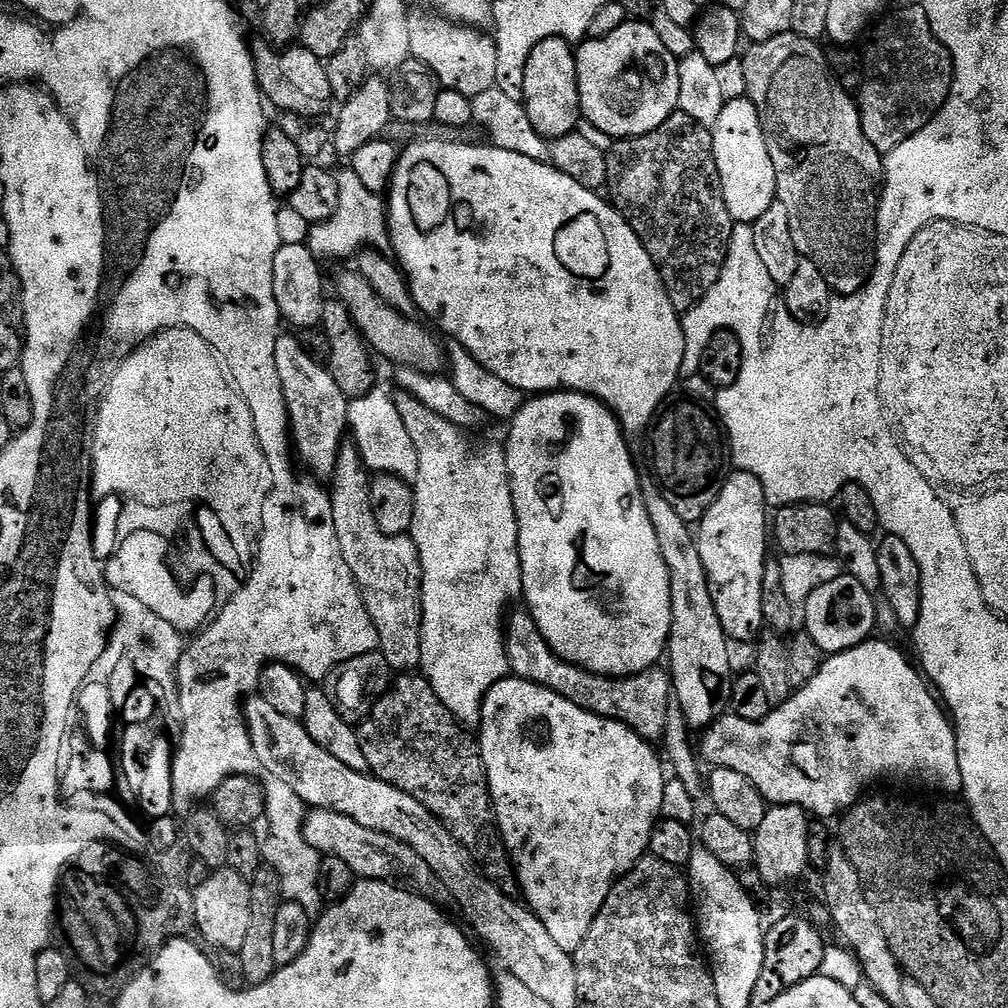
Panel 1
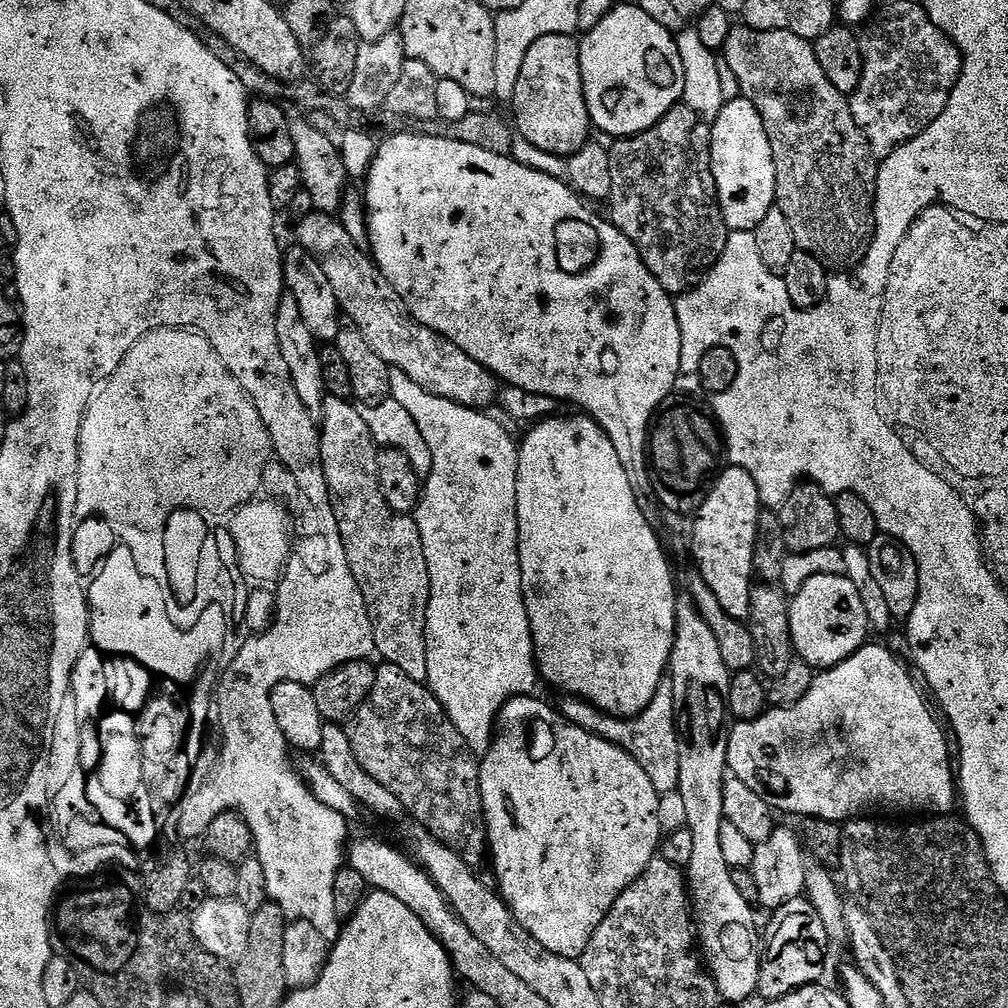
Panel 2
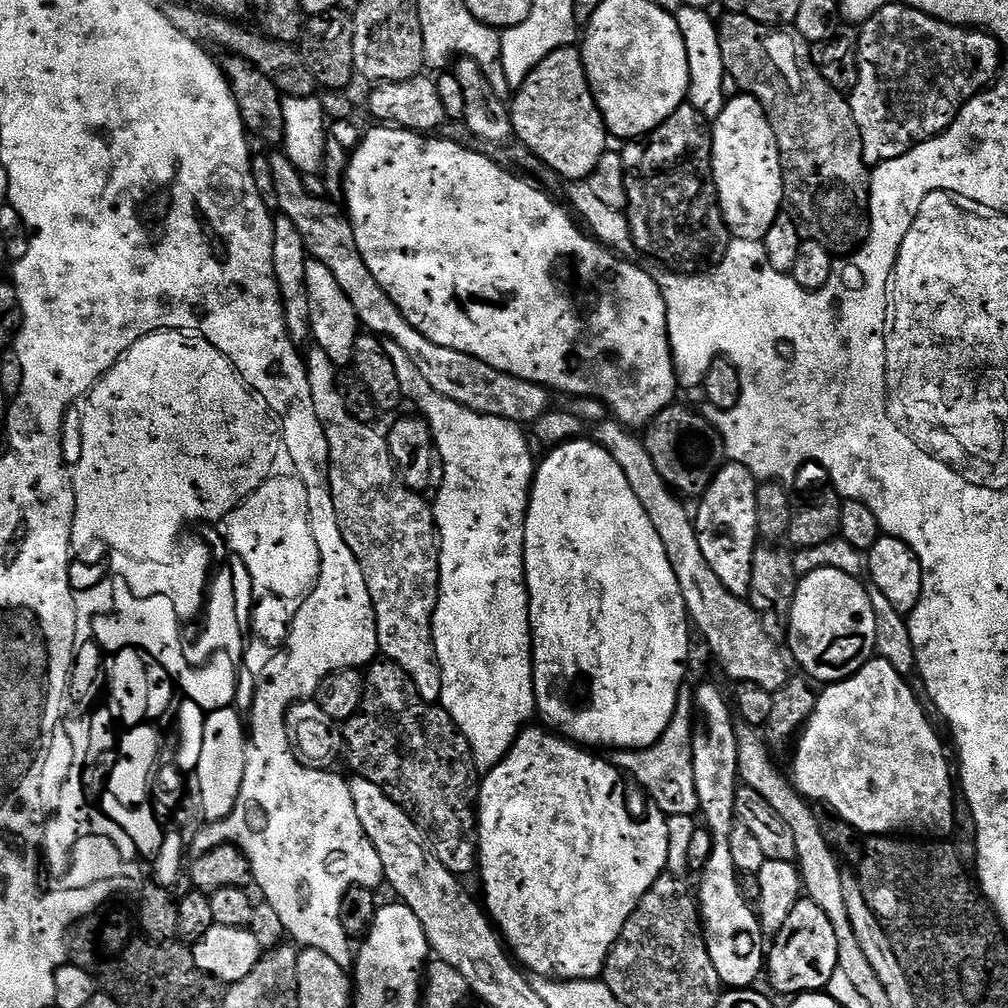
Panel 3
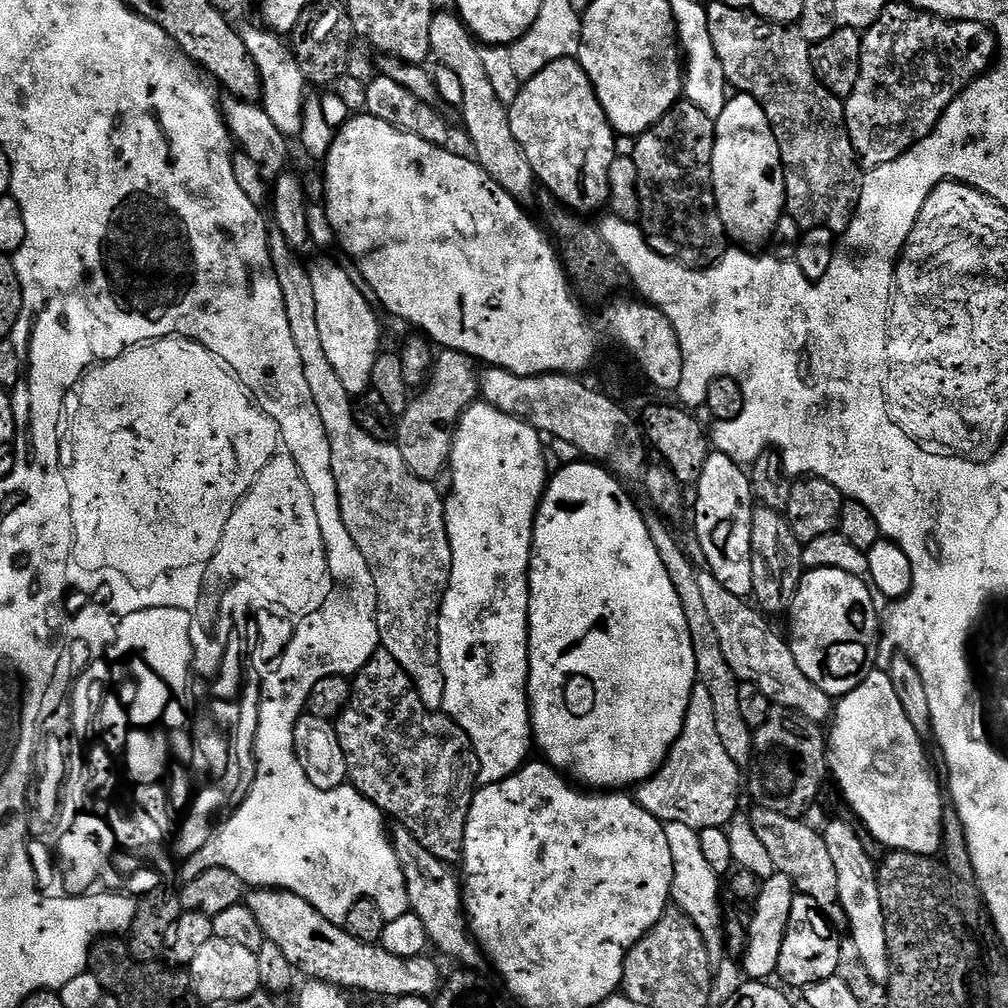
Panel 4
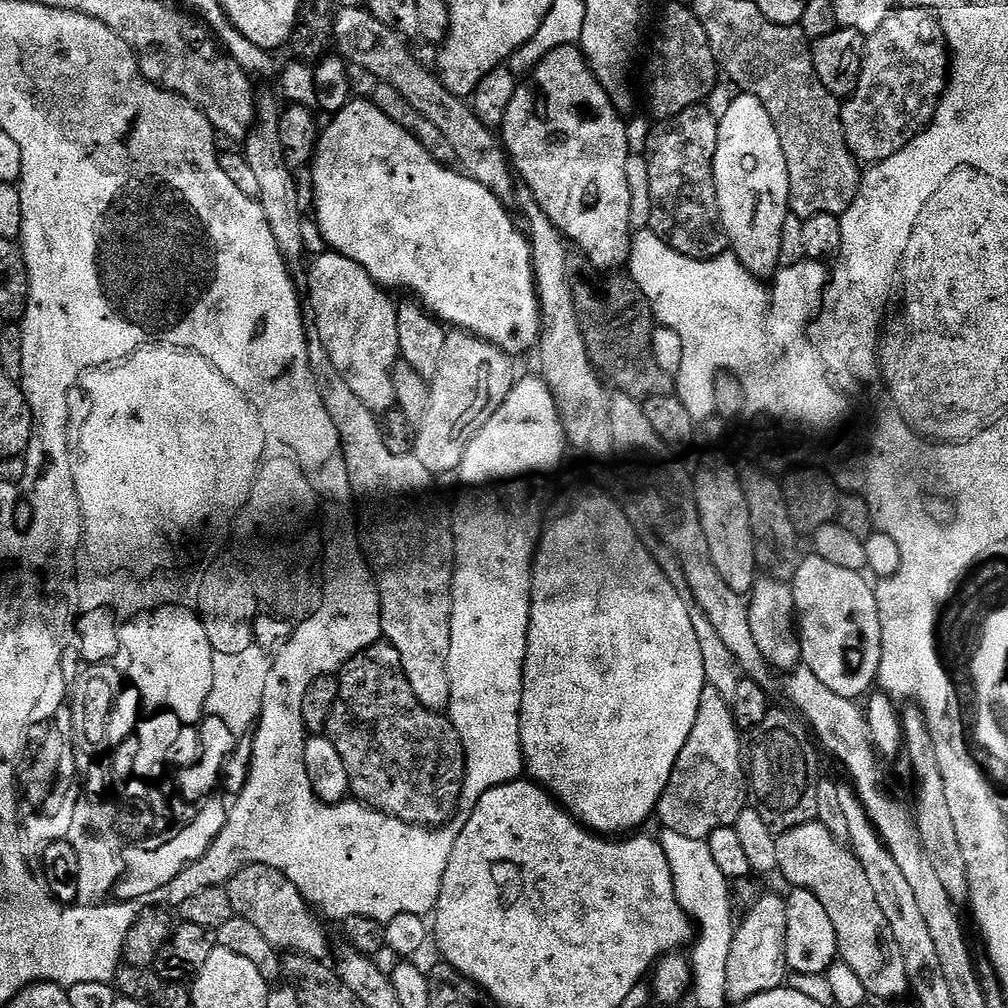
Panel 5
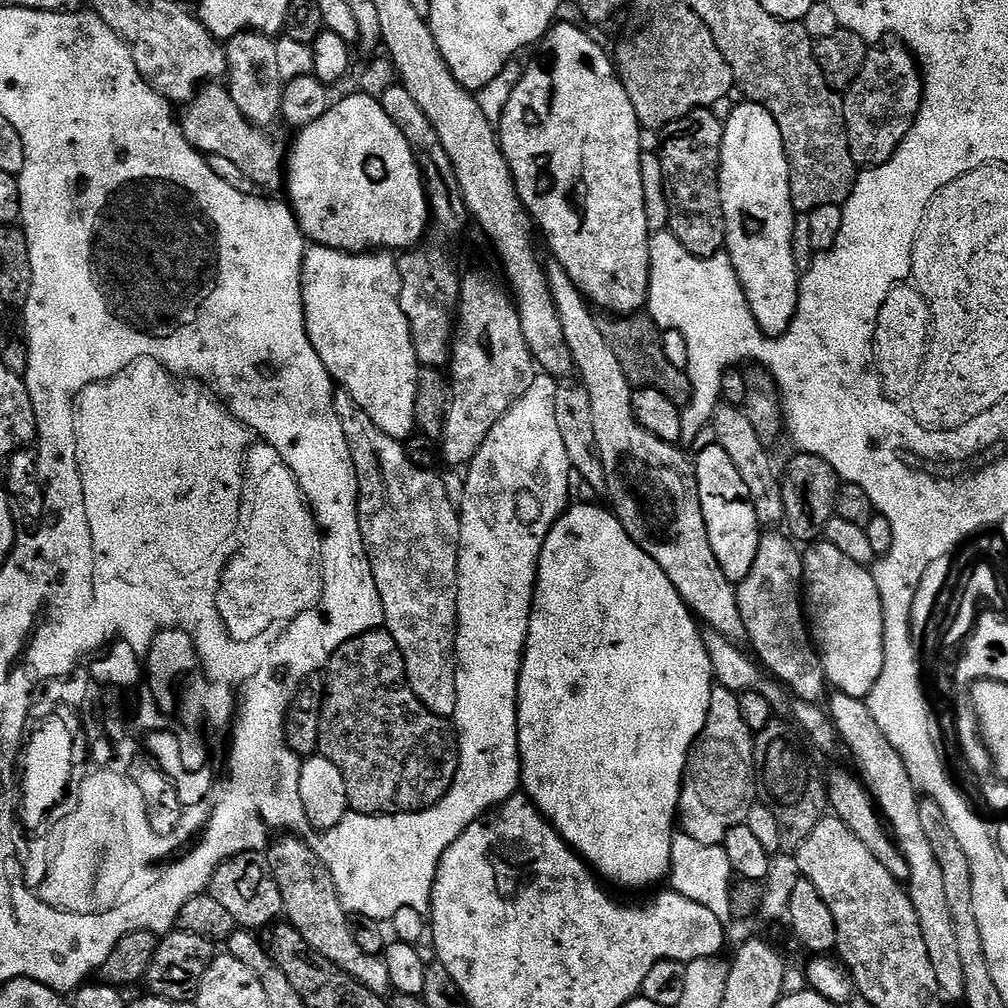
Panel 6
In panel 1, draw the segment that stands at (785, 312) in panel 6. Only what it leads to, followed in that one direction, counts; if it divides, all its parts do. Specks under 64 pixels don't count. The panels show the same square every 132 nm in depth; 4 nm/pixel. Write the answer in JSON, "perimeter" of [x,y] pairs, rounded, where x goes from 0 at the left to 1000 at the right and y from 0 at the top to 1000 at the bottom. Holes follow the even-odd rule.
{"perimeter":[[[741,97],[723,99],[719,102],[710,123],[704,127],[704,130],[720,208],[730,222],[747,223],[752,216],[756,216],[756,212],[760,212],[760,208],[764,208],[766,202],[771,201],[768,161],[764,161],[764,149],[760,145],[758,126],[754,123],[752,109],[746,104],[746,100]]]}

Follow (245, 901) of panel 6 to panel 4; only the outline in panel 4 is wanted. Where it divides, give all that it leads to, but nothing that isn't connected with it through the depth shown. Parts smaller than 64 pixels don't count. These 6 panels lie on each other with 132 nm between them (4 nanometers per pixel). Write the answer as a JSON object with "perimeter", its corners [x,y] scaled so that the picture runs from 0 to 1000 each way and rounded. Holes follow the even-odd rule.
{"perimeter":[[[255,881],[245,886],[244,896],[248,907],[256,911],[256,919],[260,919],[263,934],[276,938],[276,942],[280,942],[285,952],[292,954],[294,961],[303,969],[321,972],[338,982],[354,980],[369,988],[386,988],[389,994],[398,992],[400,988],[429,990],[437,982],[437,960],[425,946],[397,948],[394,944],[383,943],[377,937],[355,935],[355,931],[347,931],[334,914],[315,907],[304,891],[296,891],[291,885]]]}

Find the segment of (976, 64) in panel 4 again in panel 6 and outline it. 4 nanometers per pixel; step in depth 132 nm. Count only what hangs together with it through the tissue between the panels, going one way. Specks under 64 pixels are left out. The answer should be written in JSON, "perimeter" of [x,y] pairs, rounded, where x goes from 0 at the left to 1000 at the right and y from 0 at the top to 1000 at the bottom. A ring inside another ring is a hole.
{"perimeter":[[[880,35],[862,47],[851,77],[847,77],[836,97],[841,148],[847,161],[857,169],[875,165],[889,152],[899,133],[903,133],[913,111],[917,99],[913,64],[891,37]]]}

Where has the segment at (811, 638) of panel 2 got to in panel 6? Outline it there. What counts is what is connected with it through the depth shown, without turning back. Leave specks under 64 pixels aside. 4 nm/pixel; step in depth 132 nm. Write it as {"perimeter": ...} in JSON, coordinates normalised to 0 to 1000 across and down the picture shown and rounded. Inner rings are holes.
{"perimeter":[[[820,538],[805,541],[798,553],[797,594],[800,596],[800,614],[806,628],[806,637],[813,648],[818,676],[828,686],[843,688],[843,692],[857,694],[867,685],[871,669],[877,660],[877,622],[875,621],[875,593],[871,593],[871,581],[867,581],[864,566],[858,561],[839,554],[835,546]]]}

